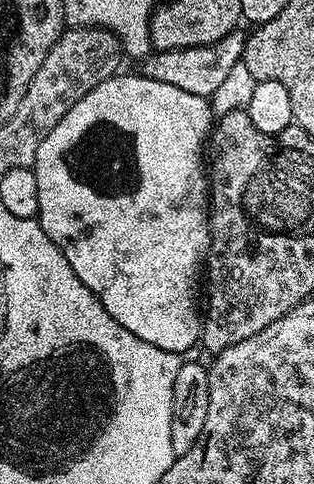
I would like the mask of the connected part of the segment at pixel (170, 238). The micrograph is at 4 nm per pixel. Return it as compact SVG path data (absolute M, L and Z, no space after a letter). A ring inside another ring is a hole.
M116 74L116 75L114 75L114 76L110 76L110 77L109 77L109 78L108 78L108 79L107 79L107 80L106 80L106 81L105 81L105 82L101 82L101 86L93 86L93 90L89 90L89 94L85 94L85 98L81 98L81 102L77 102L77 103L76 103L76 104L74 104L74 106L72 106L72 108L71 108L71 109L70 109L70 110L69 110L69 114L65 114L65 118L61 118L61 122L57 122L57 126L53 126L53 130L51 130L51 131L50 131L50 132L49 132L49 134L47 134L47 135L46 135L46 136L45 136L45 138L44 138L44 139L43 139L43 141L42 141L42 142L41 142L41 146L39 146L39 147L38 147L38 148L37 148L37 158L36 158L36 159L35 159L35 163L34 163L34 165L33 165L33 167L34 167L34 170L35 170L35 177L36 177L36 178L37 178L37 206L38 206L38 207L39 207L39 214L38 214L38 217L37 217L37 219L38 219L38 221L39 221L39 225L40 225L40 226L42 226L42 227L43 227L43 229L44 229L44 230L45 230L45 234L46 234L46 235L47 235L47 237L49 237L49 238L50 238L50 239L51 239L51 240L52 240L52 241L53 241L53 243L55 243L55 244L56 244L56 246L57 246L57 247L58 247L58 248L59 248L59 249L60 249L60 250L61 250L61 254L65 254L65 258L66 258L66 259L67 259L67 261L68 261L68 262L69 262L69 266L70 266L70 267L71 267L71 269L72 269L72 270L73 270L73 274L77 274L77 278L81 278L81 282L82 282L82 283L83 283L83 285L85 285L85 286L86 286L86 287L87 287L87 288L88 288L88 290L89 290L89 291L91 291L91 293L92 293L92 294L93 294L93 295L94 295L94 296L96 296L96 297L97 297L97 298L98 298L98 299L99 299L99 301L100 301L100 302L101 302L101 306L105 306L105 310L106 310L106 311L107 311L107 313L108 313L108 314L110 314L110 316L111 316L111 317L113 317L113 319L114 319L114 320L116 320L116 322L117 322L117 323L119 323L119 324L120 324L120 326L122 326L122 327L123 327L123 328L124 328L124 329L125 329L125 330L129 330L129 334L137 334L137 338L141 338L141 342L149 342L149 343L150 343L150 344L152 344L152 345L153 345L153 346L157 346L157 347L158 347L158 348L160 348L160 349L161 349L161 350L169 350L169 351L170 351L170 352L177 352L177 353L180 353L180 354L187 354L187 351L189 351L189 350L190 350L190 348L191 348L191 347L193 347L193 346L194 346L194 344L196 344L196 345L198 345L198 344L199 344L199 343L200 343L200 340L201 340L201 337L202 337L202 334L203 334L203 316L202 316L202 315L201 315L201 273L202 273L202 272L203 272L203 271L204 271L204 268L205 268L205 261L206 261L206 258L207 258L207 249L208 249L208 248L210 248L210 246L211 246L211 222L210 222L210 219L209 219L209 176L208 176L208 173L207 173L207 172L206 172L206 171L205 171L205 160L204 160L204 164L203 164L203 148L204 148L204 152L205 152L205 145L206 145L206 144L207 144L207 143L208 143L208 140L209 140L209 137L210 137L210 135L211 135L211 133L212 133L212 131L213 131L213 111L212 111L212 106L211 106L211 104L210 104L210 103L209 103L209 100L208 100L208 97L205 97L205 96L198 96L198 95L197 95L197 94L189 94L189 93L188 93L188 92L186 92L186 91L185 91L185 90L177 90L177 86L168 86L168 85L167 85L167 83L166 83L166 82L153 82L153 81L152 81L152 80L150 80L150 79L149 79L149 78L145 78L145 77L144 77L144 76L142 76L142 75L141 75L141 74L135 74L135 76L123 76L123 75L124 75L124 74Z

